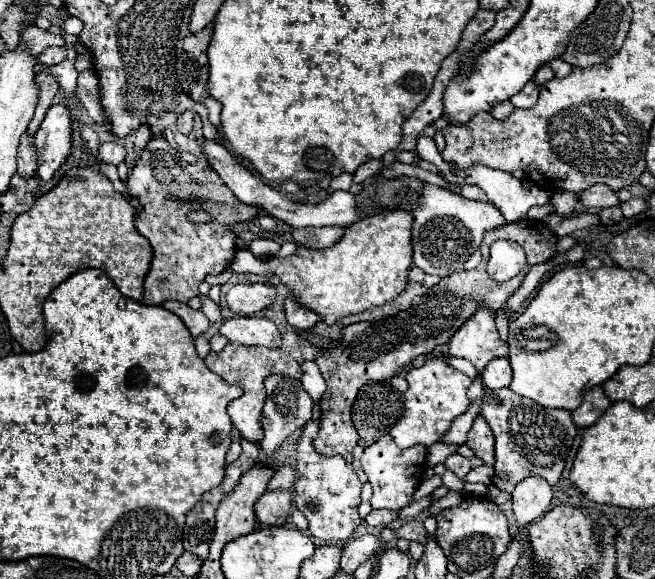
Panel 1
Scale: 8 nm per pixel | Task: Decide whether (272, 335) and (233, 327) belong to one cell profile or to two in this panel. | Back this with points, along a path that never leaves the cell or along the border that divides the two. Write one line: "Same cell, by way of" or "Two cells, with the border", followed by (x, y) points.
Same cell, by way of (253, 327)

